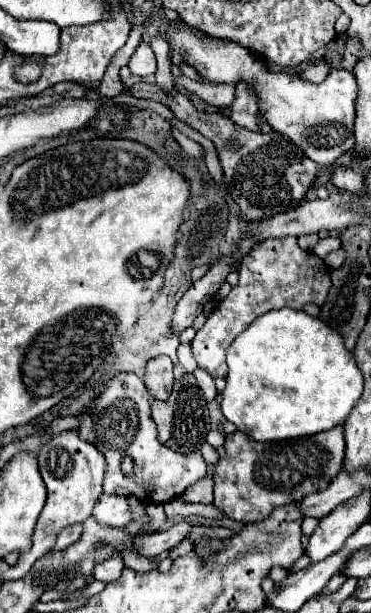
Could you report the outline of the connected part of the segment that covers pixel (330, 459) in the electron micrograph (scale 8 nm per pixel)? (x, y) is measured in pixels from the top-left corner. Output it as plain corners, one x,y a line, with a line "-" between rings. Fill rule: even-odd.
343,426
311,438
291,438
287,442
253,442
243,432
227,434
225,458
215,468
213,504
229,518
241,522
261,522
275,508
299,502
311,492
321,492
339,474
345,458

